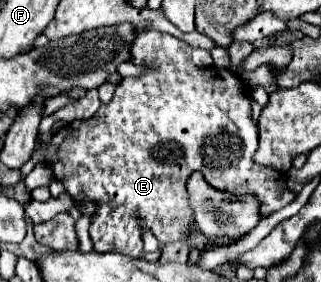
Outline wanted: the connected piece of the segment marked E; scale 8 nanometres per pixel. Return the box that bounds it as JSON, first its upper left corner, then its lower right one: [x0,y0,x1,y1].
[45,30,297,258]

